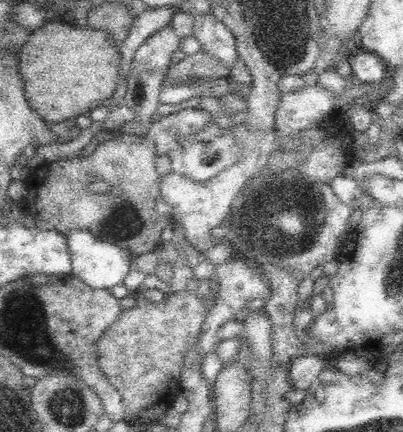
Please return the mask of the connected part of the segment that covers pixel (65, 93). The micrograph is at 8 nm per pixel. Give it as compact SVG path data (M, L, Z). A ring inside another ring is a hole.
M102 3L91 8L87 17L87 25L80 27L72 23L47 20L40 28L30 32L28 40L22 44L22 52L18 52L20 60L20 75L24 83L24 95L29 106L40 114L43 121L54 125L64 120L74 121L80 114L89 114L90 110L99 104L98 100L105 101L112 97L121 74L121 52L119 48L128 36L132 26L135 10L120 3Z

